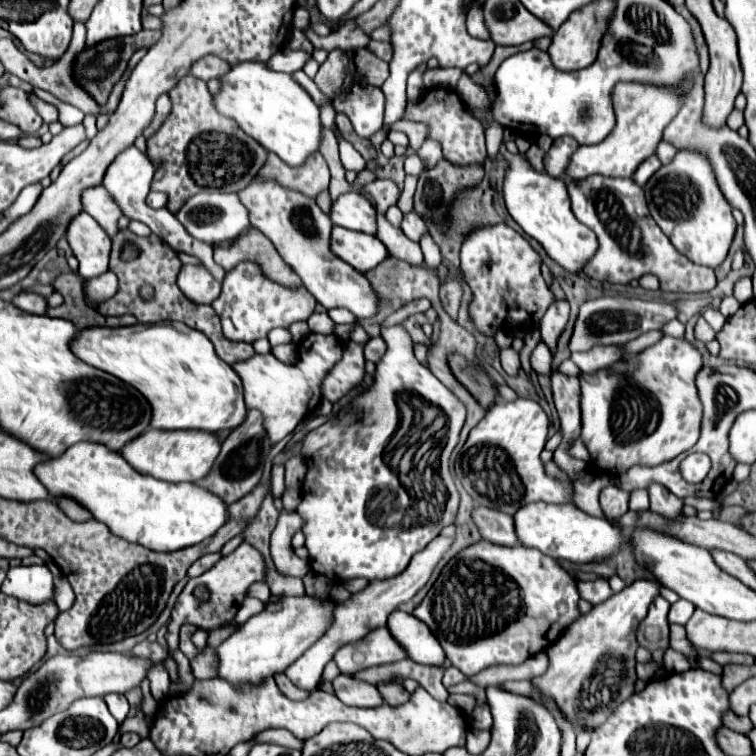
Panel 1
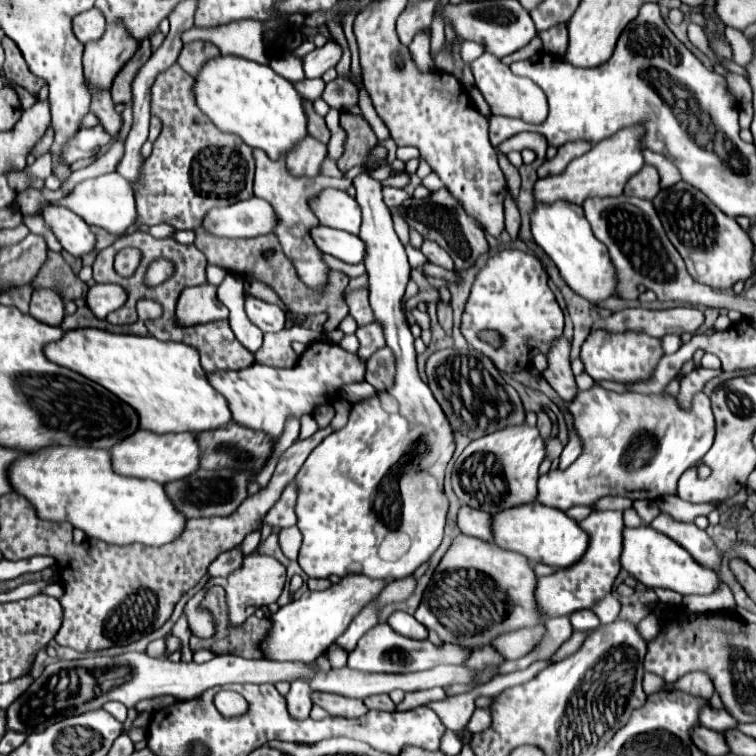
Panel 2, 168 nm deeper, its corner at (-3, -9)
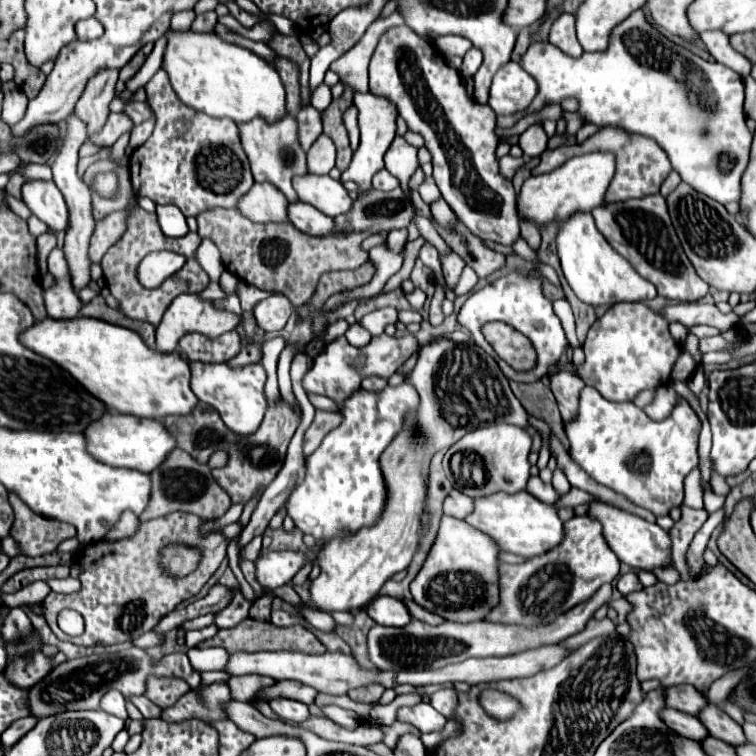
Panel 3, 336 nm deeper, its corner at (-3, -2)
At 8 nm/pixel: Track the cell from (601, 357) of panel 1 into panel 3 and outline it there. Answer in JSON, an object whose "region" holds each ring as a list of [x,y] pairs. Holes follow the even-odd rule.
{"region":[[[615,303],[599,317],[583,343],[585,363],[579,369],[579,377],[585,385],[591,385],[611,401],[633,401],[637,393],[667,385],[671,365],[679,355],[679,345],[673,341],[663,317],[655,317],[655,311],[643,303]]]}

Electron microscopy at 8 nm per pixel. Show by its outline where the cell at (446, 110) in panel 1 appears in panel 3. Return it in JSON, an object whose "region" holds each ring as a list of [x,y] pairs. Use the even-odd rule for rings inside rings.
{"region":[[[408,26],[392,27],[381,36],[371,57],[369,91],[389,99],[397,107],[397,113],[405,119],[407,129],[425,139],[425,147],[433,157],[433,179],[459,221],[463,221],[467,229],[481,239],[513,245],[513,241],[519,237],[517,195],[511,181],[499,171],[499,159],[495,155],[499,143],[499,137],[495,135],[495,113],[489,109],[489,105],[479,105],[467,95],[459,71],[449,67],[445,57]]]}

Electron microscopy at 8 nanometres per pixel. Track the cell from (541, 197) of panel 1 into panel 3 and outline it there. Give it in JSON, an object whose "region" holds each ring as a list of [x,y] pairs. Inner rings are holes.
{"region":[[[573,213],[569,219],[561,221],[557,229],[557,255],[561,259],[563,275],[575,295],[593,307],[601,303],[617,301],[643,301],[657,295],[655,285],[643,279],[621,255],[617,255],[607,239],[597,231],[591,213]]]}

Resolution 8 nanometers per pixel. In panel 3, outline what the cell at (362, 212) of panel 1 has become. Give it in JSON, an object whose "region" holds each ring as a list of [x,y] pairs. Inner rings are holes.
{"region":[[[307,173],[303,177],[295,177],[293,187],[303,203],[313,205],[315,209],[329,217],[349,213],[353,207],[349,191],[341,185],[341,181],[335,181],[329,175]]]}

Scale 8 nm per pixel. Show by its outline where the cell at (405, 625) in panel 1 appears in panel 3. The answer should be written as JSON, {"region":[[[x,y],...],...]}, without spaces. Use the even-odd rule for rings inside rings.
{"region":[[[383,595],[379,599],[375,599],[367,613],[373,617],[375,623],[379,625],[387,625],[387,627],[405,627],[411,623],[411,615],[409,609],[405,607],[405,603],[401,599]]]}

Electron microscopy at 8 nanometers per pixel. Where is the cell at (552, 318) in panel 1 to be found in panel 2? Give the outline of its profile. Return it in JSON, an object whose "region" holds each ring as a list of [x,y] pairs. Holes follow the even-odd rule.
{"region":[[[561,336],[547,354],[549,368],[543,372],[547,384],[559,394],[563,402],[571,402],[577,394],[575,376],[571,372],[571,362],[569,362],[569,346],[571,344],[565,340],[565,336]]]}

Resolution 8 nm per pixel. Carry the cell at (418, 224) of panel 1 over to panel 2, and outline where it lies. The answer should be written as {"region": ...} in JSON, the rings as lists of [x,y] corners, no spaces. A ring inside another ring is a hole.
{"region":[[[425,240],[423,246],[421,246],[421,252],[427,256],[429,262],[433,262],[433,264],[445,268],[445,270],[455,270],[451,256],[449,256],[439,244],[435,244],[435,242],[431,242],[431,240]]]}

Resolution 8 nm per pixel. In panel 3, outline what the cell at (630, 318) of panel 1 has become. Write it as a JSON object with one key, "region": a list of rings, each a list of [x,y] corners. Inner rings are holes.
{"region":[[[699,301],[669,305],[669,307],[661,309],[659,315],[667,323],[677,321],[677,323],[681,323],[685,327],[705,323],[705,325],[713,325],[713,327],[717,327],[721,331],[729,331],[729,329],[737,327],[737,323],[739,323],[739,317],[735,313],[723,315],[715,305],[707,305],[707,303],[699,303]]]}

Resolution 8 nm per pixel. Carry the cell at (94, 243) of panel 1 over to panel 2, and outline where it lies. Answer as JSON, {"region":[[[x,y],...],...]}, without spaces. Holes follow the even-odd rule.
{"region":[[[47,204],[41,208],[41,216],[51,232],[57,236],[63,250],[73,256],[83,256],[95,248],[95,236],[81,216],[75,216],[69,208]]]}

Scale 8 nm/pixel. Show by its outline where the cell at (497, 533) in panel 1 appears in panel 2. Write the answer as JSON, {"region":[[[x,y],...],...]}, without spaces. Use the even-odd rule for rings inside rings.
{"region":[[[461,506],[459,514],[457,514],[457,526],[463,534],[467,536],[475,536],[481,540],[491,540],[491,514],[469,508],[469,506]]]}

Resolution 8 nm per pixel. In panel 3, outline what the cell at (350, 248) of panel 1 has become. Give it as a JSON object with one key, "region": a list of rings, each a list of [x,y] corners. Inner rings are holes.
{"region":[[[297,201],[297,203],[291,203],[289,205],[289,217],[291,217],[291,223],[311,235],[311,237],[327,237],[327,235],[335,235],[337,229],[335,229],[335,221],[323,213],[319,213],[315,207],[303,203],[303,201]]]}

